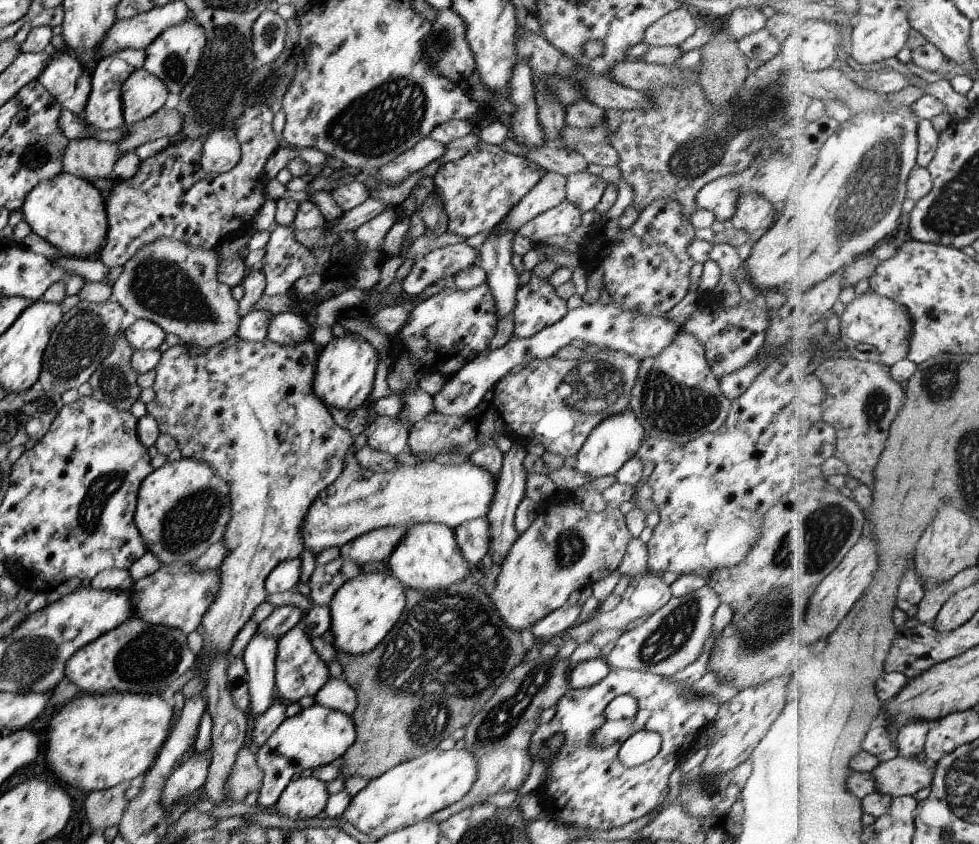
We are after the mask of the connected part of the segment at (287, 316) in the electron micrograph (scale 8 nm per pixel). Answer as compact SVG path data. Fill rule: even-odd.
M279 313L270 316L266 337L281 346L298 343L301 339L308 338L313 324L306 316L298 313Z

